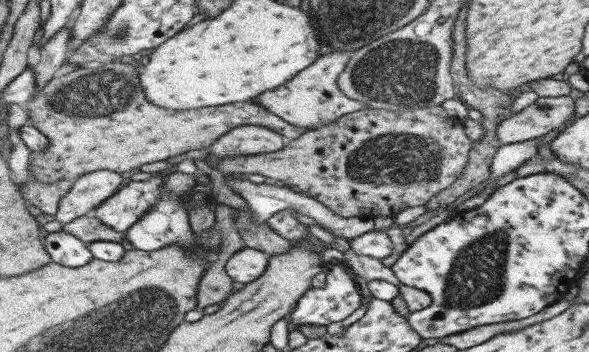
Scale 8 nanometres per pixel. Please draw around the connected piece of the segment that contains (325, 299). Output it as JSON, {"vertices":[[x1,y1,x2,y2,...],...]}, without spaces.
{"vertices":[[342,263,326,264,326,283,323,288,311,288,299,300,297,306,291,313,291,325,331,325,337,321,347,319,349,315,353,315,361,305,363,305,363,297,357,289,356,274,347,265]]}

